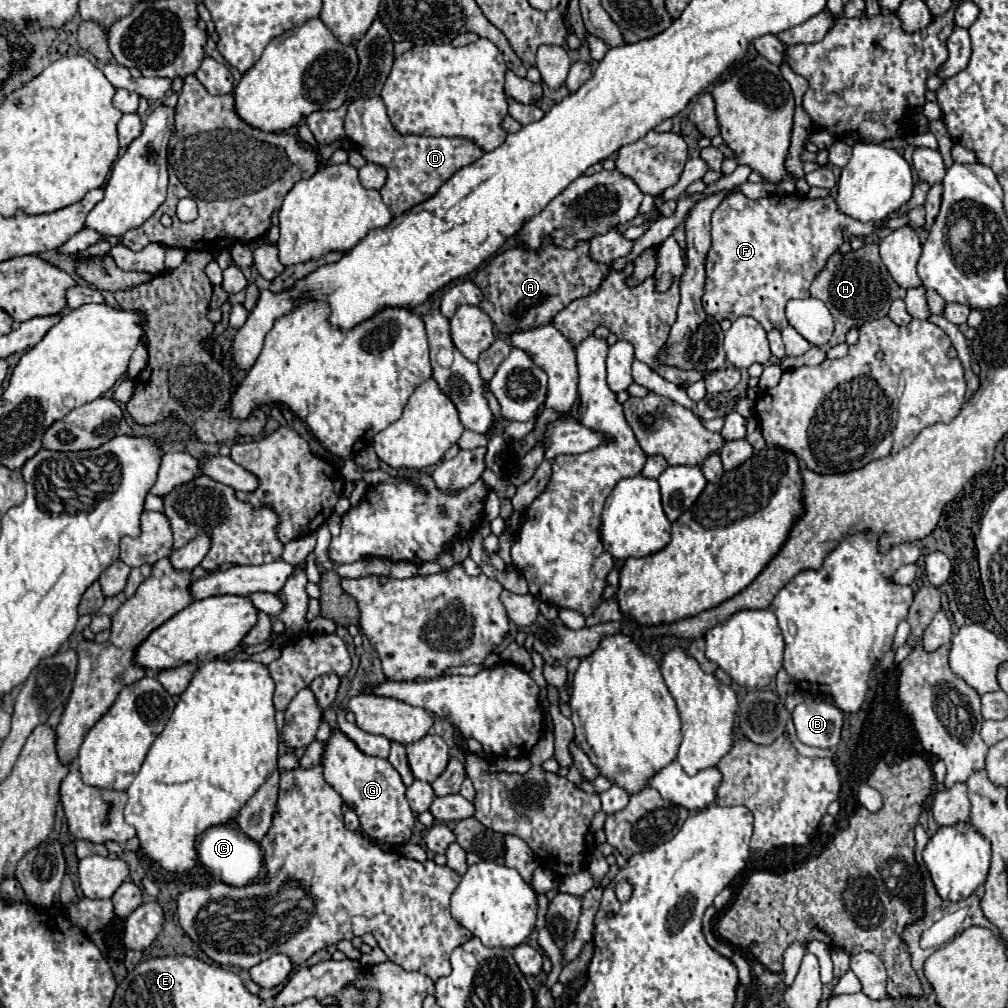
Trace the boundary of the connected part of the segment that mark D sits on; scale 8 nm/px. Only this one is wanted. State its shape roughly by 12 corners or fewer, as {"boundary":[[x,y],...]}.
{"boundary":[[381,97],[357,99],[345,135],[387,169],[393,217],[483,151],[467,139],[399,135]]}

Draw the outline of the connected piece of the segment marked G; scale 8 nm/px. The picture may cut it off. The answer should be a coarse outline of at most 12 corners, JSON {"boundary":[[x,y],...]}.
{"boundary":[[341,731],[323,753],[325,781],[375,841],[407,843],[415,817],[387,759]]}

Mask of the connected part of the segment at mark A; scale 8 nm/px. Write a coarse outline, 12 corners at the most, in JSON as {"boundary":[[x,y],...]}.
{"boundary":[[543,237],[477,271],[501,333],[553,323],[609,275],[589,241]]}

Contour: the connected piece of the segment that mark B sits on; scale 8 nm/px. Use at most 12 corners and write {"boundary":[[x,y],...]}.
{"boundary":[[827,701],[795,707],[801,743],[839,743],[843,713]]}

